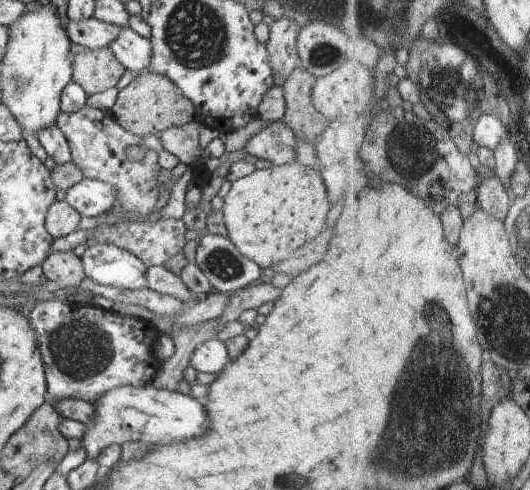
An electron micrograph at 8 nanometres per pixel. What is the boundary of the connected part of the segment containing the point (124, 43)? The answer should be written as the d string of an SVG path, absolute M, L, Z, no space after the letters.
M123 27L108 47L125 69L135 74L148 70L152 55L150 39L137 34L131 27Z

